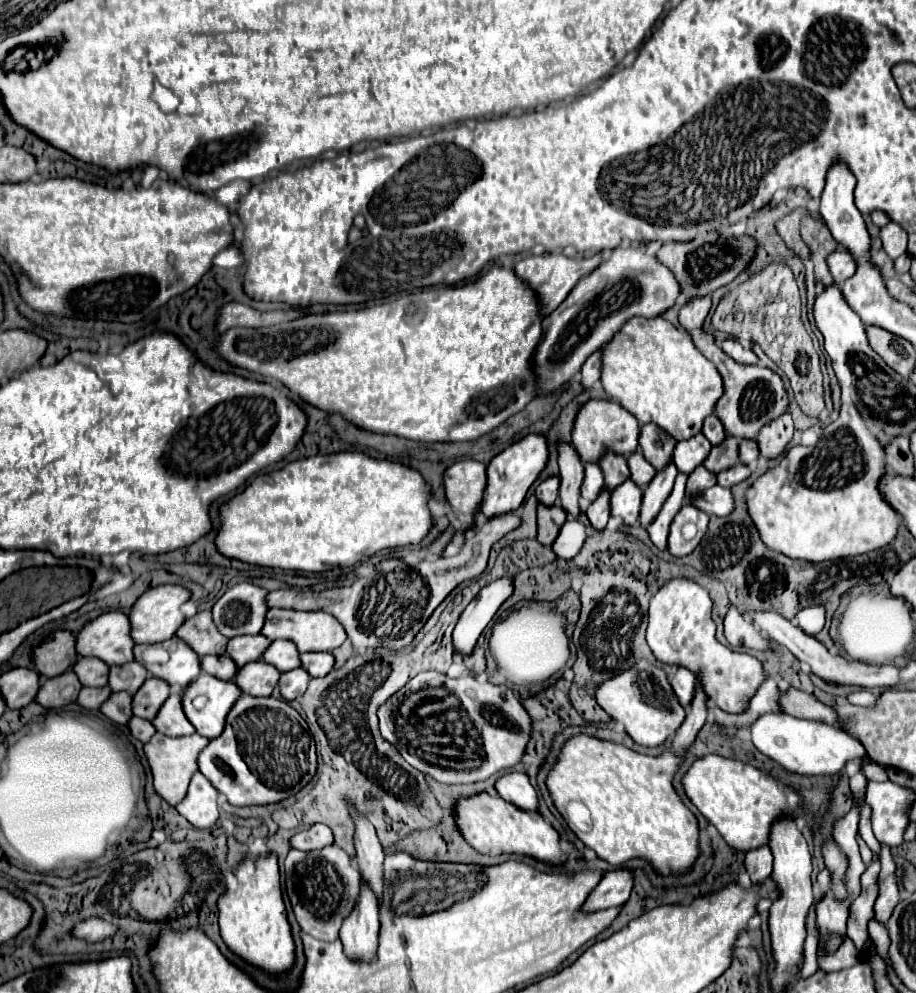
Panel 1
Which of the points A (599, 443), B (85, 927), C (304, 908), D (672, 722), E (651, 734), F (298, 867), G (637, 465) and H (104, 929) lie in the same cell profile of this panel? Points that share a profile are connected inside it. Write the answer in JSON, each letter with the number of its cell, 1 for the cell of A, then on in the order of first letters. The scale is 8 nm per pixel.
{"A":1,"B":2,"C":3,"D":4,"E":4,"F":3,"G":5,"H":2}

